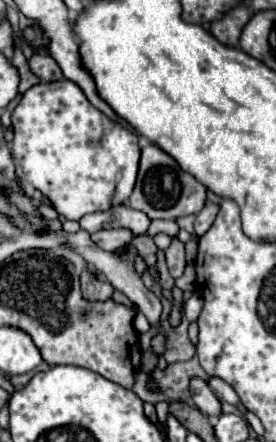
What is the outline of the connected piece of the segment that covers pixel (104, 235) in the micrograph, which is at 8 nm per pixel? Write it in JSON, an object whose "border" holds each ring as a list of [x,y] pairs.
{"border":[[[117,228],[117,230],[99,230],[95,234],[91,234],[91,240],[105,252],[113,252],[117,248],[123,248],[125,244],[129,244],[133,238],[131,230],[125,228]]]}

